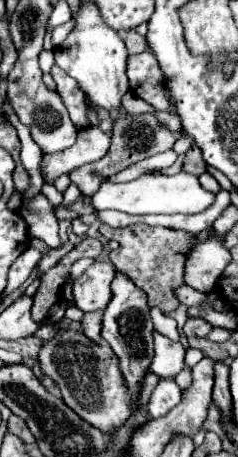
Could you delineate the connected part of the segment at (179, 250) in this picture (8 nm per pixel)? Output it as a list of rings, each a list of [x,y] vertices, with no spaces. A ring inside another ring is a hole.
[[[145,224],[131,225],[123,229],[101,225],[99,233],[105,239],[119,241],[119,249],[109,253],[109,259],[119,271],[129,275],[135,281],[135,285],[147,293],[149,307],[159,307],[163,313],[171,313],[179,307],[175,289],[185,285],[183,275],[185,275],[187,257],[197,243],[203,243],[213,235],[213,227],[207,231],[201,231],[199,235],[191,235],[191,233],[187,235],[187,231],[164,227],[152,228]]]

